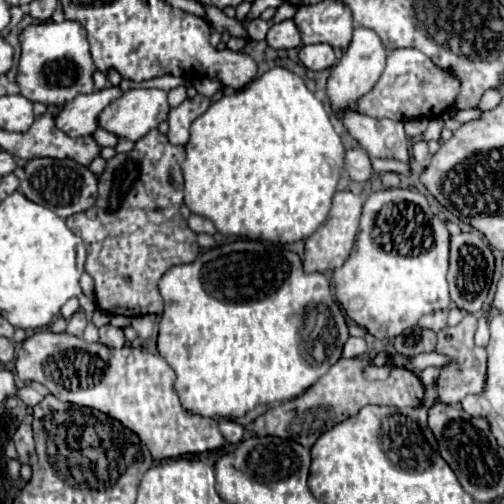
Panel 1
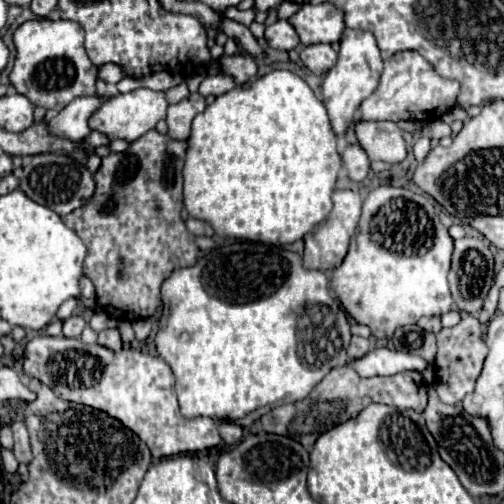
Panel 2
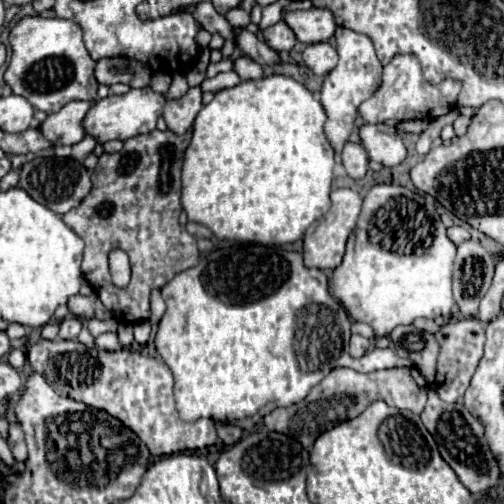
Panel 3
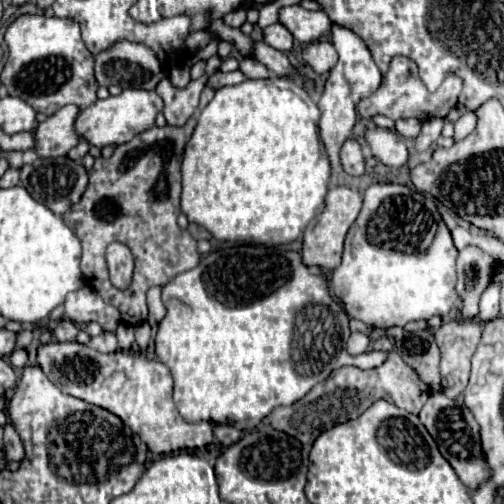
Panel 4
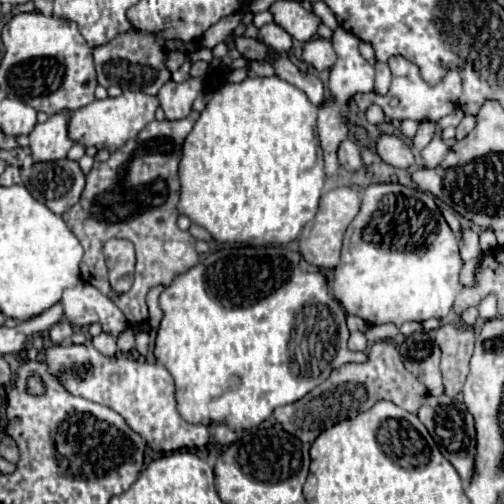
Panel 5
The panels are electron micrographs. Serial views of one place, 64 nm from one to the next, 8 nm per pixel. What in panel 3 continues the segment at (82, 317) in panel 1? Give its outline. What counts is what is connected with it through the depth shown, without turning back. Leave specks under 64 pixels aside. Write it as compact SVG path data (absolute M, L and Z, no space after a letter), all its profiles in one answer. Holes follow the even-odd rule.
M66 316L60 322L60 334L58 336L64 340L74 340L74 338L78 338L80 330L82 330L82 320L76 316Z

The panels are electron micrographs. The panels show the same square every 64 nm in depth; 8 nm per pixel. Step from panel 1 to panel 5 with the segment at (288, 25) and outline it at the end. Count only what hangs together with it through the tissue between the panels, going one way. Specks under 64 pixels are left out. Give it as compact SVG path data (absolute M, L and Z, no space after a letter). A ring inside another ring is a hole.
M274 22L262 26L258 38L260 38L260 42L264 42L266 46L270 46L278 52L288 52L292 48L292 36Z

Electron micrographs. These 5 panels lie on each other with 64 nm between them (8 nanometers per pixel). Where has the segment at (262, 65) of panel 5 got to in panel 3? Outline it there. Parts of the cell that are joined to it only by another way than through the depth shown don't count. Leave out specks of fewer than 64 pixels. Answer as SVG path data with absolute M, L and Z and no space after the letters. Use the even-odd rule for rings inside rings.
M238 56L234 58L234 72L240 76L240 80L254 80L262 76L262 66L248 56Z

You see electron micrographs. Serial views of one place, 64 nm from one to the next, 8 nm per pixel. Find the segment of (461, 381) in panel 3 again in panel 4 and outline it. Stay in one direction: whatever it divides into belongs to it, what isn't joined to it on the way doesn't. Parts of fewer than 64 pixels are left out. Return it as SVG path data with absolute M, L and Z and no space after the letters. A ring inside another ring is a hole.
M462 320L462 322L446 322L436 330L436 344L442 352L440 374L442 374L442 392L450 400L456 400L470 376L470 362L476 354L482 336L480 320Z

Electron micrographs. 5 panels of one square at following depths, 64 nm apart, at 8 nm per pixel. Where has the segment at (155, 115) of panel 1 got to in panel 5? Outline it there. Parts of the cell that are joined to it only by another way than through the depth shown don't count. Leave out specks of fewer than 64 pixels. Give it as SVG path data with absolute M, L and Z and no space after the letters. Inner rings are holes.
M126 90L116 98L106 98L106 100L94 100L92 104L74 110L72 118L68 122L68 134L74 142L84 144L84 146L96 146L108 148L114 152L116 148L124 146L130 138L134 138L144 126L148 126L154 120L154 112L160 106L158 96L148 96L144 92L132 92Z

